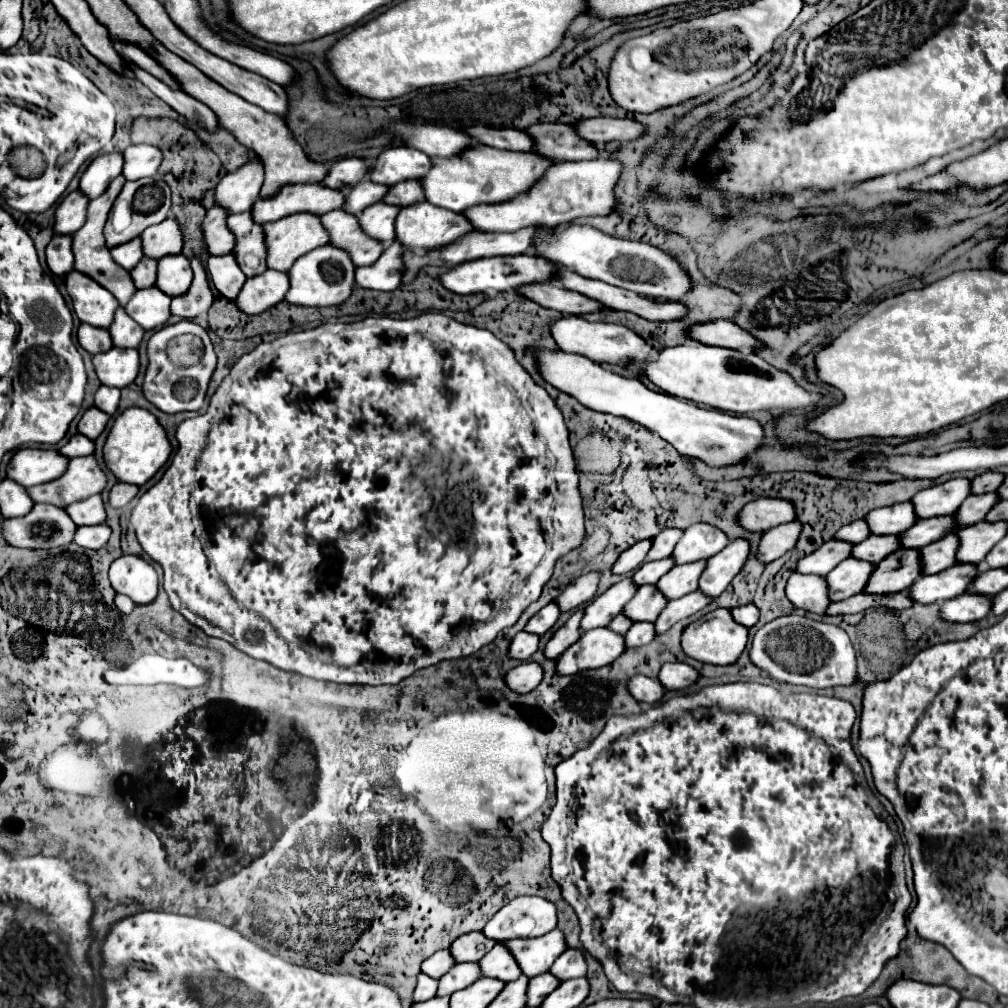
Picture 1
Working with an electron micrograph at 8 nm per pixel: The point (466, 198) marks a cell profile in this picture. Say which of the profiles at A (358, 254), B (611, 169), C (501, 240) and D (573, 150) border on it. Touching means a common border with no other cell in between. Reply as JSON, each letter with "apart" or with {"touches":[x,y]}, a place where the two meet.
{"A":"apart","B":{"touches":[511,199]},"C":"apart","D":{"touches":[543,155]}}

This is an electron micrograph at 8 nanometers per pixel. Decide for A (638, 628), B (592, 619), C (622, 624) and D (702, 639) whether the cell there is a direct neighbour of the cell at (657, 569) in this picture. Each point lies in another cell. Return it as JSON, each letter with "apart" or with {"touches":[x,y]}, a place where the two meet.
{"A":"apart","B":{"touches":[635,582]},"C":"apart","D":"apart"}

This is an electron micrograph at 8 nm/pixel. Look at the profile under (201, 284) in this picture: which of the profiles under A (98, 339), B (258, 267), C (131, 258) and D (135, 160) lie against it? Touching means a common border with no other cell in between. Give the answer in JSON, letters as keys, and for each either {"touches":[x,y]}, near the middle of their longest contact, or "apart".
{"A":"apart","B":"apart","C":"apart","D":"apart"}

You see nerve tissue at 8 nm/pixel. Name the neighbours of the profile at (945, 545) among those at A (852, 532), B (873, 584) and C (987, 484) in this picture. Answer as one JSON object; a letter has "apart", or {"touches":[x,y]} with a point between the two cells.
{"A":"apart","B":{"touches":[922,561]},"C":"apart"}

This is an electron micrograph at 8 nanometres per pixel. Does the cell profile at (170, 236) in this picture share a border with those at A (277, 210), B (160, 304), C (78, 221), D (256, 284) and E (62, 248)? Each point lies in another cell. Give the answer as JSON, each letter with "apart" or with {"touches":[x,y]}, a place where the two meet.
{"A":"apart","B":"apart","C":"apart","D":"apart","E":"apart"}

